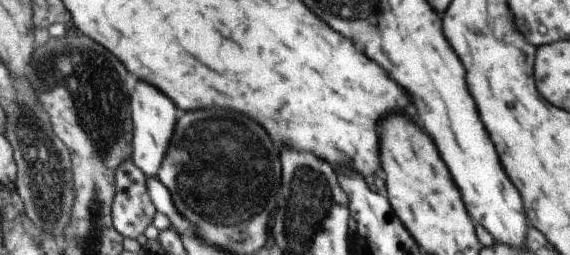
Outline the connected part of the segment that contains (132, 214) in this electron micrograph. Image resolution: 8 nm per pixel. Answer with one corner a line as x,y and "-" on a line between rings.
133,156
121,164
116,172
115,201
112,215
115,228
124,236
137,238
151,225
157,207
147,188
148,176
135,164

